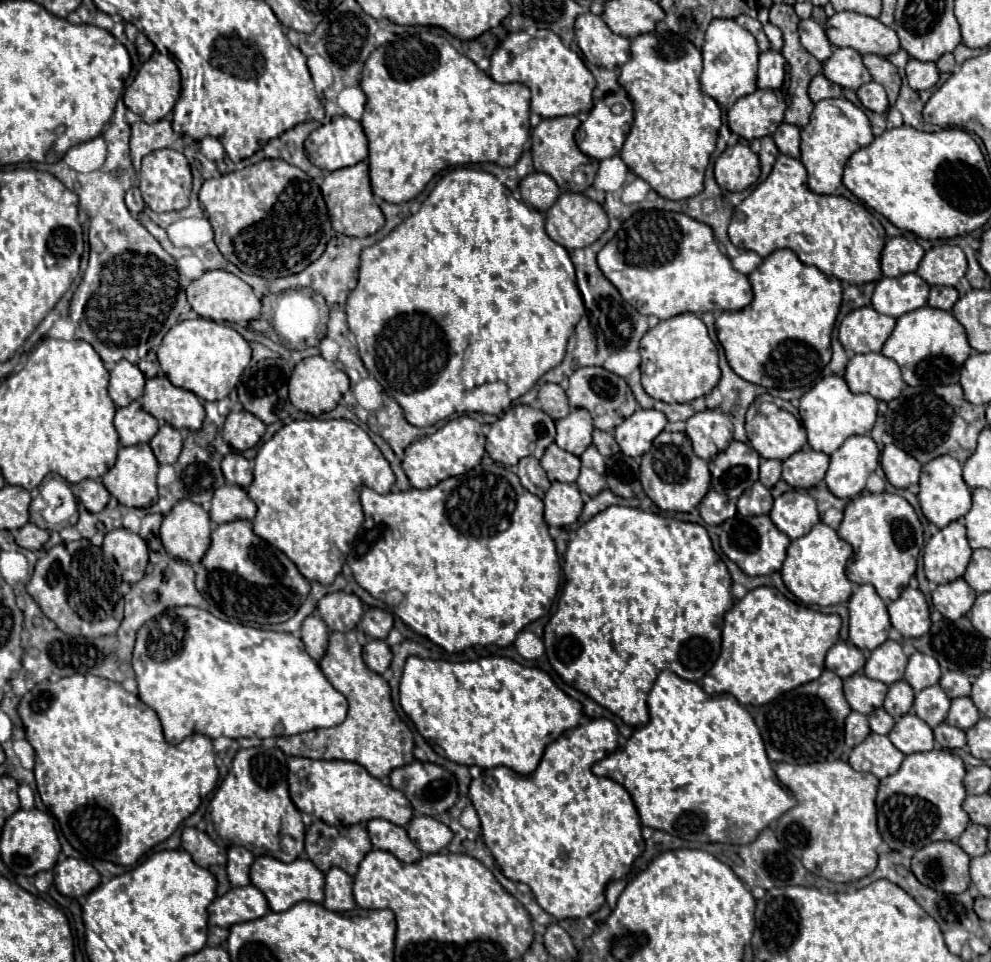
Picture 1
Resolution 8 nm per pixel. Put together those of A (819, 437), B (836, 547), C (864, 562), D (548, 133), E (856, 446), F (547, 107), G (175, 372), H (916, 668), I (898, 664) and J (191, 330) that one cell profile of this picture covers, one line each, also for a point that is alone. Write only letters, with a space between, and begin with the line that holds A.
A
B
C
D
E
F
G J
H
I

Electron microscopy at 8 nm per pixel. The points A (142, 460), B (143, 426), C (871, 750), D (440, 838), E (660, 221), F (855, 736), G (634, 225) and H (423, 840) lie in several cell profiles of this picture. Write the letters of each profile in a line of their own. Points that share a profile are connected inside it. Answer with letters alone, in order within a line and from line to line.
A
B
C
D H
E G
F

